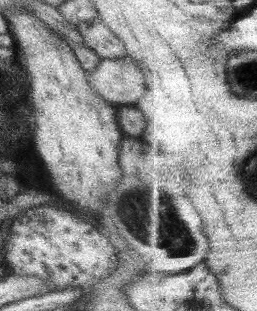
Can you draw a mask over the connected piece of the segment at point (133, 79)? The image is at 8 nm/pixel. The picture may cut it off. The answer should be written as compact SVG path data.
M127 55L121 58L102 58L93 72L86 73L90 87L109 104L133 106L144 93L144 74L140 66Z

